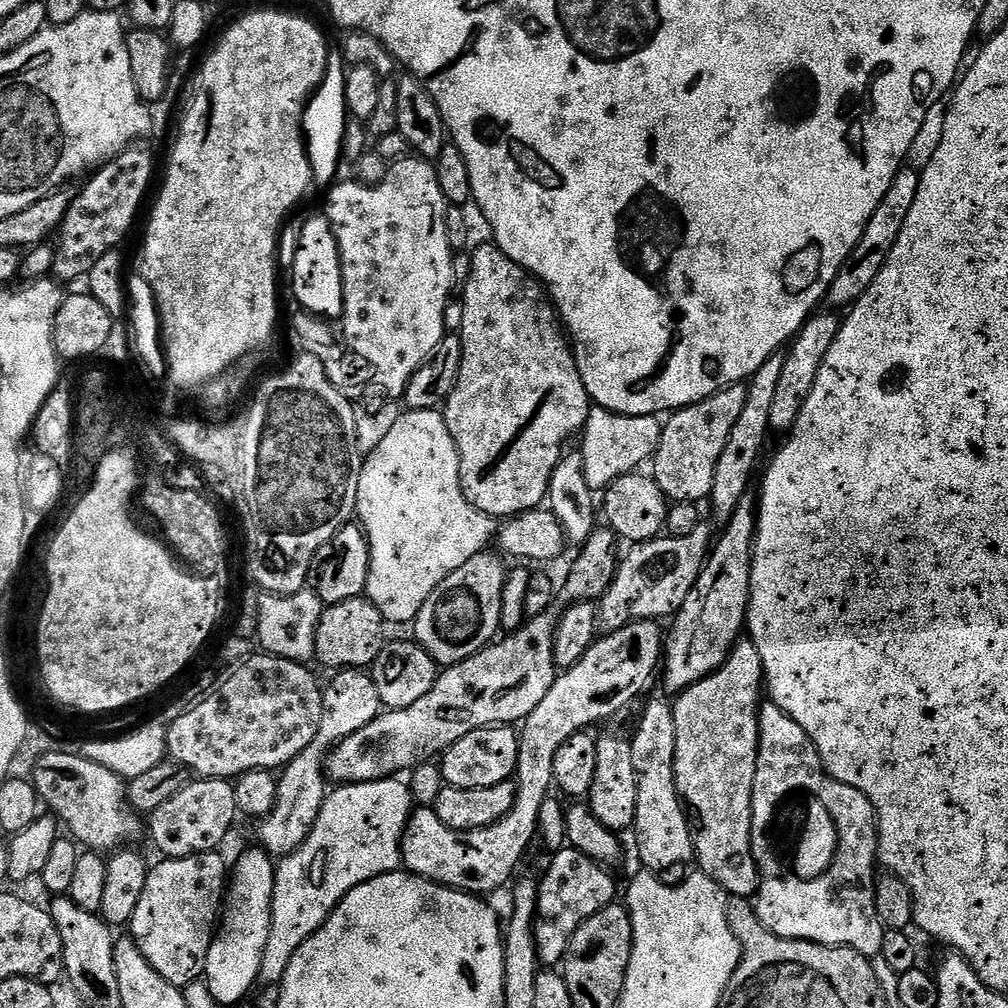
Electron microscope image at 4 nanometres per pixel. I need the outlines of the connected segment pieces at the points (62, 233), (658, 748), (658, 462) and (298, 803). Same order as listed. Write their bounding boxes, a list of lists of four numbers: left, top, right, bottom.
[[54,146,156,281],[631,700,696,874],[650,384,747,504],[259,669,383,858]]

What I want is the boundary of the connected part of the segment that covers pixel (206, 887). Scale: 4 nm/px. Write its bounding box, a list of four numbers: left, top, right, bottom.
[130,851,230,990]

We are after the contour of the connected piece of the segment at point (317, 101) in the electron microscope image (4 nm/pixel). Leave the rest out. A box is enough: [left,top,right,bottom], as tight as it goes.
[304,50,348,188]

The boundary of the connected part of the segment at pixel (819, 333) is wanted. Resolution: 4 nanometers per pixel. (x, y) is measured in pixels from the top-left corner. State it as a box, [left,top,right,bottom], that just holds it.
[769,314,841,434]

